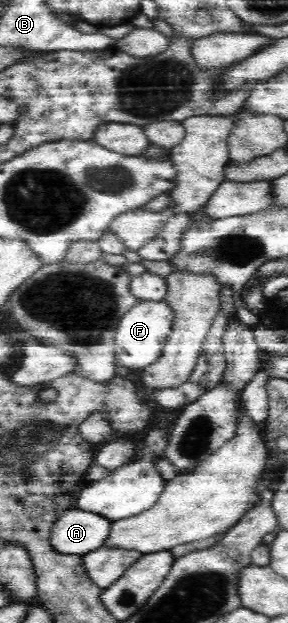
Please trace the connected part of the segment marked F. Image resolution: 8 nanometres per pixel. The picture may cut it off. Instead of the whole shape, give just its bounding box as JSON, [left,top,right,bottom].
[115,300,174,370]

